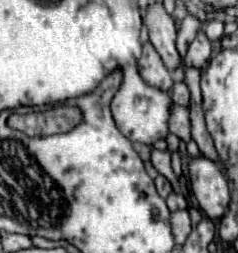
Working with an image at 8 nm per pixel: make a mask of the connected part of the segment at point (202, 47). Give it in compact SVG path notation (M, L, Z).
M199 31L185 53L185 67L201 69L209 61L209 57L211 57L211 43L209 43L207 35L203 31Z

